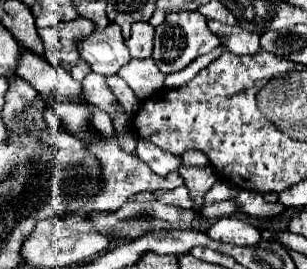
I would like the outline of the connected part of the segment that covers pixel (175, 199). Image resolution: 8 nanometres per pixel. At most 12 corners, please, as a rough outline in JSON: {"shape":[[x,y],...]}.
{"shape":[[184,185],[172,191],[156,191],[162,203],[192,207],[192,199]]}

